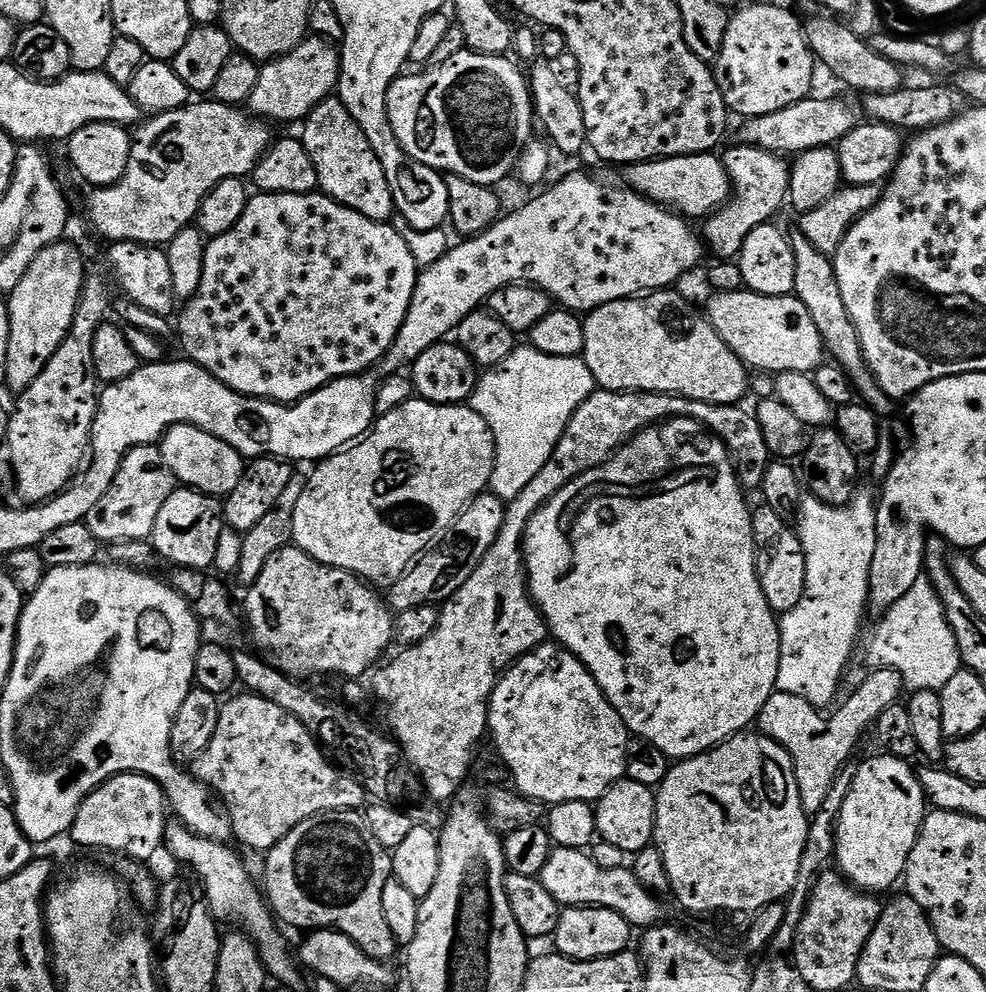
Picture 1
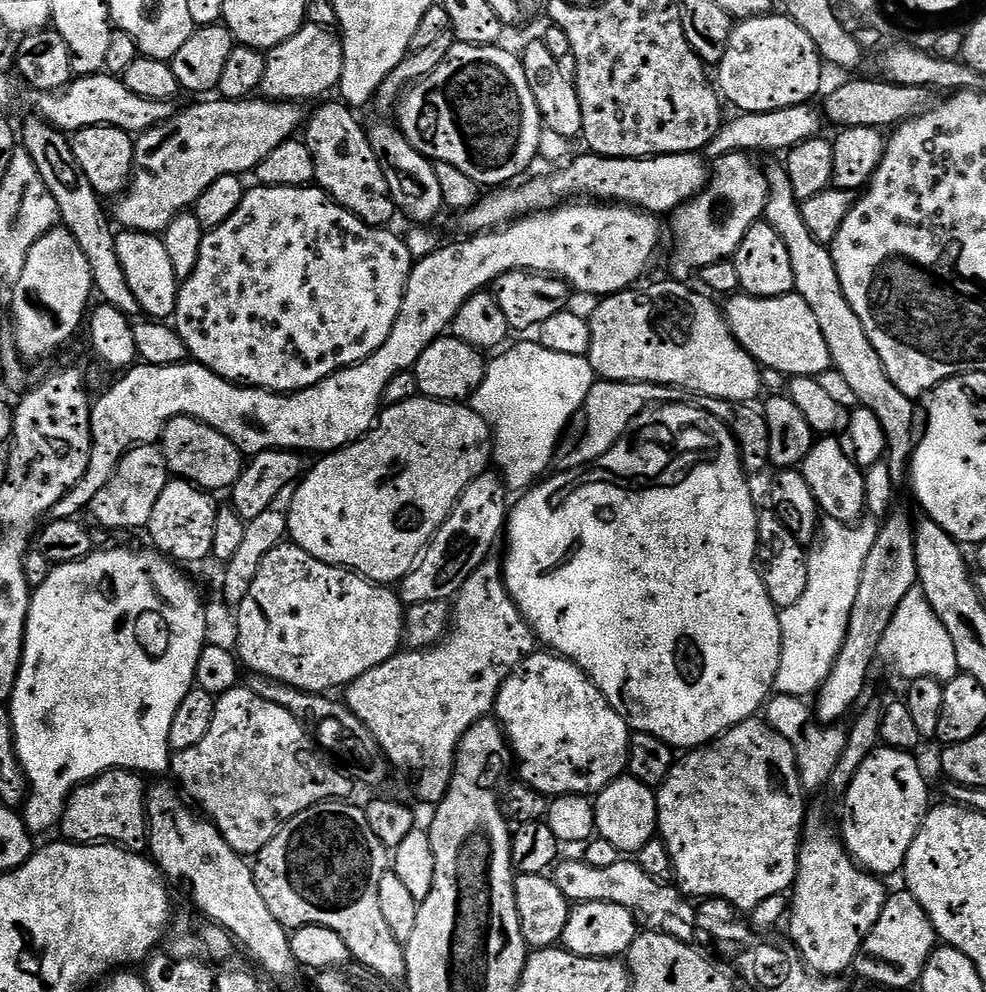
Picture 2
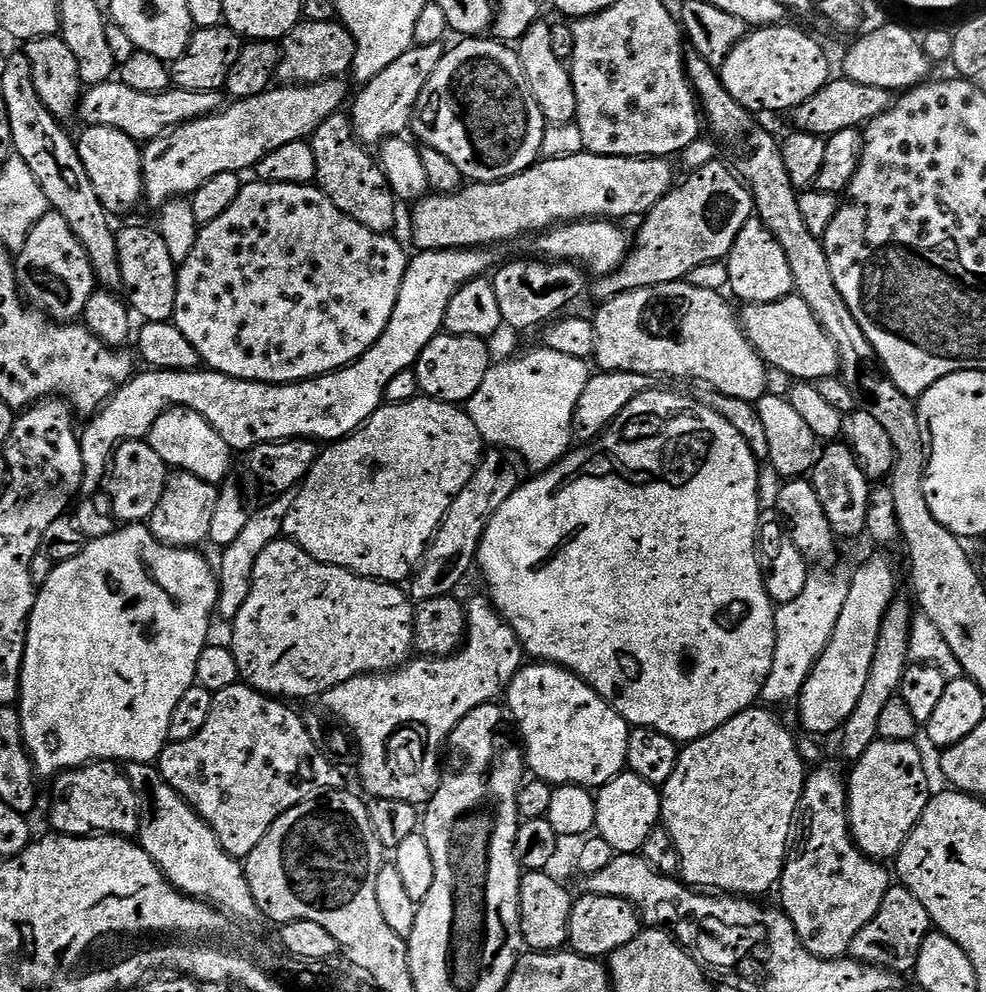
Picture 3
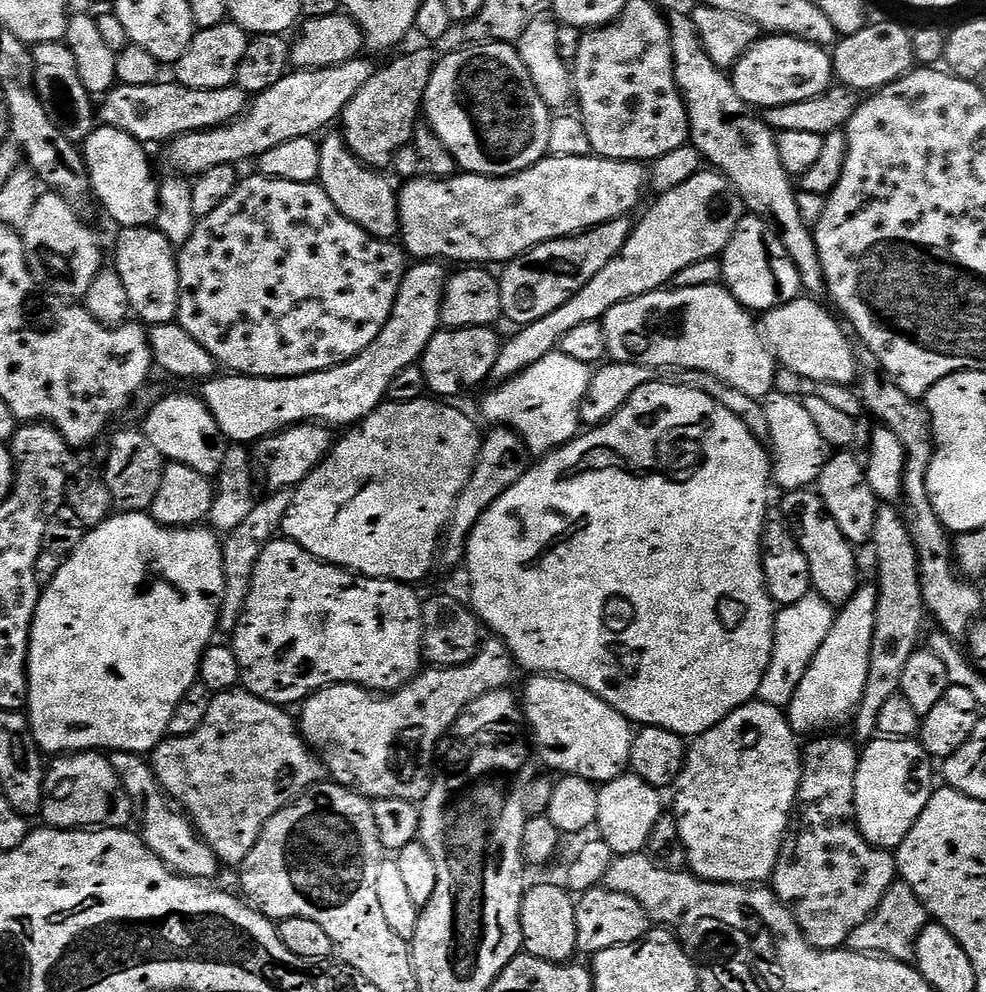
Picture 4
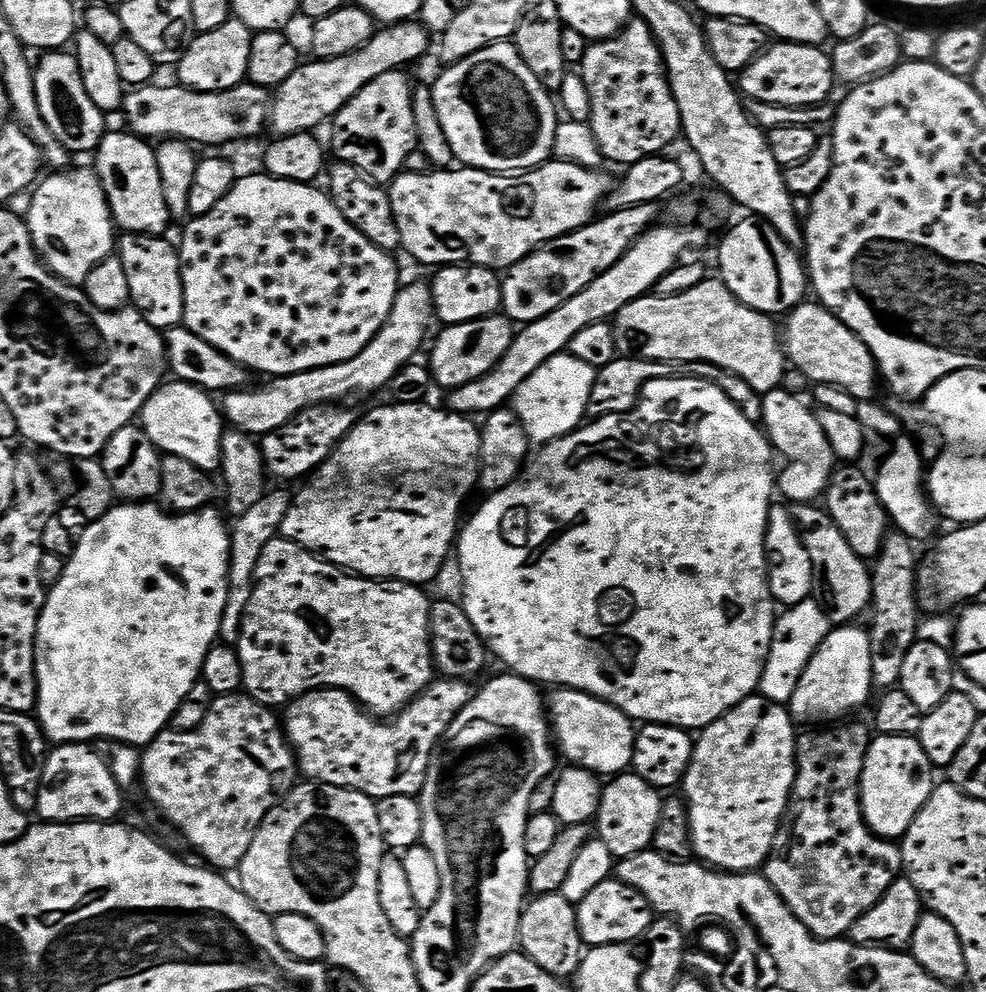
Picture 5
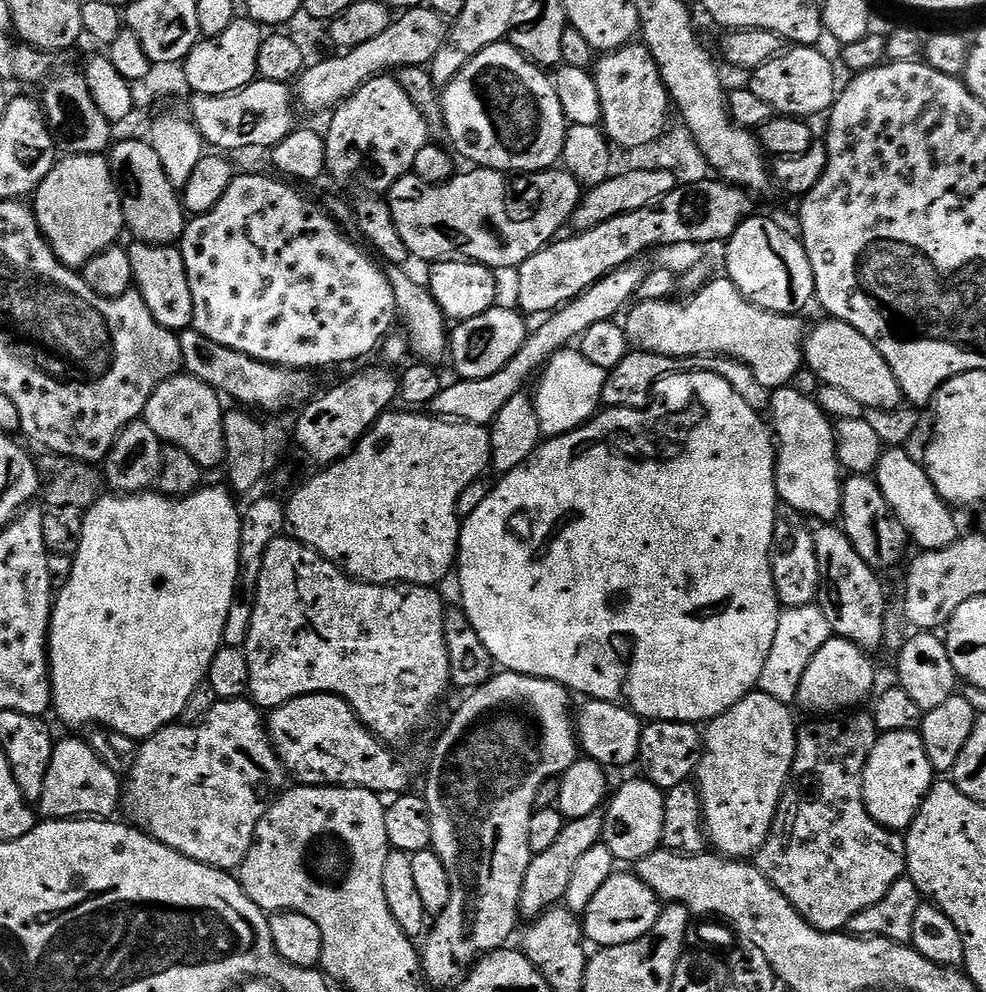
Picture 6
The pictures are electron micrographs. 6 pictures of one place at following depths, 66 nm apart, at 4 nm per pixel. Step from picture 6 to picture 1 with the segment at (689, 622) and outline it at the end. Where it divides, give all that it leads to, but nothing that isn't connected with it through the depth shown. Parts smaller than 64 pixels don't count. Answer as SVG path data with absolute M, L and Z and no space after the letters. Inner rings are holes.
M669 418L655 426L649 426L643 432L637 432L627 444L623 444L621 448L617 448L613 452L612 457L604 464L599 464L596 468L586 470L578 478L574 478L566 486L562 486L544 502L541 508L536 509L536 513L530 518L528 528L524 532L524 547L522 549L522 568L526 573L526 583L528 591L533 600L536 602L537 608L544 615L545 622L548 623L548 630L551 639L559 644L561 648L567 648L586 666L586 670L590 670L590 674L598 682L598 686L604 691L604 697L610 702L610 706L614 706L614 710L622 718L622 722L628 727L629 733L633 737L645 740L646 742L654 742L654 746L658 746L658 750L662 750L662 754L668 756L669 761L679 762L687 760L690 756L697 756L703 752L709 752L711 748L716 747L724 740L730 739L736 733L745 731L749 727L748 724L759 717L762 706L766 706L766 702L776 691L776 679L778 678L778 662L780 661L780 622L777 613L773 612L770 605L766 602L766 594L762 594L762 586L758 582L758 574L756 573L756 543L752 537L752 513L753 509L748 508L748 504L744 501L745 489L740 483L740 477L737 469L734 467L734 461L729 453L728 447L725 446L723 440L718 436L712 435L704 425L699 424L696 420L681 420L679 418Z

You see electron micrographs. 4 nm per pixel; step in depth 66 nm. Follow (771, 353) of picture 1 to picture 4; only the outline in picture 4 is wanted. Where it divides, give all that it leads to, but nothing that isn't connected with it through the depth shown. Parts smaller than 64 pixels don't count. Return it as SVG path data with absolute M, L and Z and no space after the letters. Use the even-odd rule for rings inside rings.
M801 298L780 308L771 308L763 313L762 335L777 361L783 367L802 374L802 378L810 378L817 384L834 382L855 385L858 380L856 352L848 341L849 333L845 325L839 319L836 321L820 303L816 298Z

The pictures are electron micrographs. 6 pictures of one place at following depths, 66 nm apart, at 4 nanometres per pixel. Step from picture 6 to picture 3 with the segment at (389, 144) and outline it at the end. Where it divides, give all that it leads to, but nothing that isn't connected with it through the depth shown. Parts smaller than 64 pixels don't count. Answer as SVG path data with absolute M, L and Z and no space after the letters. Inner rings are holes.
M443 43L431 44L425 48L413 46L406 50L406 54L402 54L402 58L390 62L390 66L382 70L382 74L359 89L356 105L350 109L350 115L352 128L361 144L379 146L392 136L404 136L409 131L418 98L426 82L430 82L430 74L438 70L438 62L442 62L445 51Z

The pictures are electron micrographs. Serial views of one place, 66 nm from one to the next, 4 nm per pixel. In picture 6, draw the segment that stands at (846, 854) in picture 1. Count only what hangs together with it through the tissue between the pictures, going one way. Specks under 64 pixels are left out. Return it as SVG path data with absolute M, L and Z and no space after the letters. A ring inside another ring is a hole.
M919 731L886 732L877 735L874 750L870 750L870 758L864 767L864 801L866 810L883 828L907 830L912 825L912 819L918 814L924 797L928 795L933 783L934 769L930 758L926 758L926 746Z

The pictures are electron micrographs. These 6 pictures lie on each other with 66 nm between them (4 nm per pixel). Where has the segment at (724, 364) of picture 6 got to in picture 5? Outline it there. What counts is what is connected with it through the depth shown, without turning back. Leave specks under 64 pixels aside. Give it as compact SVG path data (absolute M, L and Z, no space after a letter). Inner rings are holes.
M617 358L606 367L599 369L594 382L594 390L590 394L588 416L599 418L610 414L630 412L640 400L640 391L651 380L674 380L676 378L698 378L718 386L729 396L736 405L745 412L751 420L759 421L764 415L761 393L756 392L738 374L730 374L722 370L722 366L714 366L706 362L690 362L689 364L663 364L657 360L633 360Z

